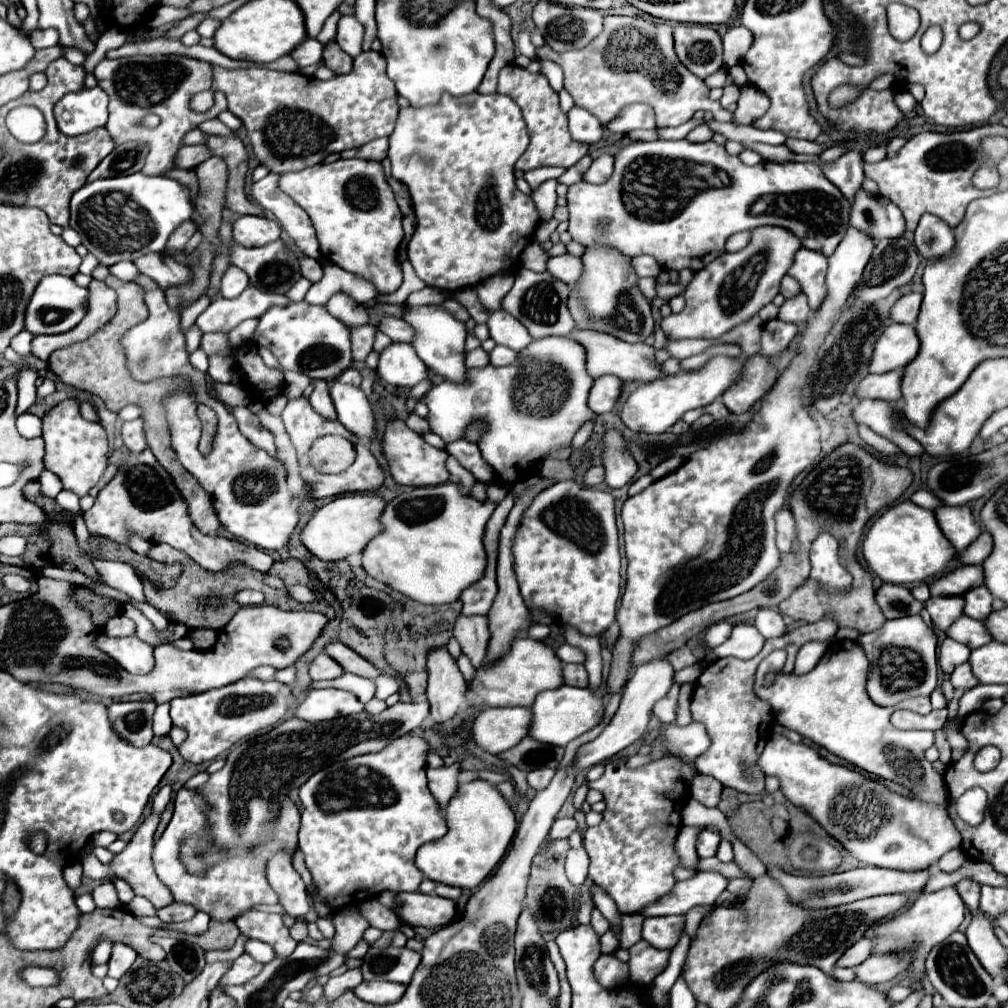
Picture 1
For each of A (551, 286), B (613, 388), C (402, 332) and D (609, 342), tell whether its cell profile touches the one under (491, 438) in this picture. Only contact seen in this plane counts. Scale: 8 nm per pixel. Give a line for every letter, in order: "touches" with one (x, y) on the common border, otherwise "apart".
A: touches (552, 336)
B: touches (587, 400)
C: apart
D: touches (585, 356)

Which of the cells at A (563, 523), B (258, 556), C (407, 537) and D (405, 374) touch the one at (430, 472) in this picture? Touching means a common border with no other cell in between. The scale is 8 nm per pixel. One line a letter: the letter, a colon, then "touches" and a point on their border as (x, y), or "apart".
A: apart
B: apart
C: touches (428, 485)
D: apart

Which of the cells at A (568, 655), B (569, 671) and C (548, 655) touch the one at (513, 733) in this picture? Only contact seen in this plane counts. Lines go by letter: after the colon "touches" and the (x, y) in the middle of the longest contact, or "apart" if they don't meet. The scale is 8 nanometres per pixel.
A: apart
B: apart
C: touches (505, 706)

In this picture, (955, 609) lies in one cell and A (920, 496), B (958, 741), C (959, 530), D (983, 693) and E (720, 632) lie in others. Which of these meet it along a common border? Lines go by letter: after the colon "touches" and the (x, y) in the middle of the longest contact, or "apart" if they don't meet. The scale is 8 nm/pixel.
A: apart
B: apart
C: apart
D: apart
E: apart

